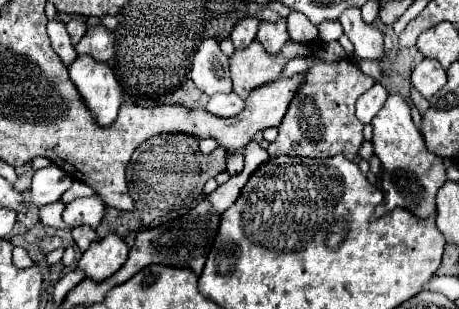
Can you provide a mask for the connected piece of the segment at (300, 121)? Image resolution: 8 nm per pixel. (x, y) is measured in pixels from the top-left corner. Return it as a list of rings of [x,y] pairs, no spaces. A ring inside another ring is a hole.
[[[343,59],[339,63],[315,61],[313,67],[305,73],[307,81],[301,87],[301,93],[289,105],[289,113],[279,127],[279,135],[269,143],[267,153],[277,155],[297,155],[297,157],[333,157],[343,153],[349,161],[359,155],[363,145],[363,125],[355,117],[355,101],[375,85],[353,59]]]

